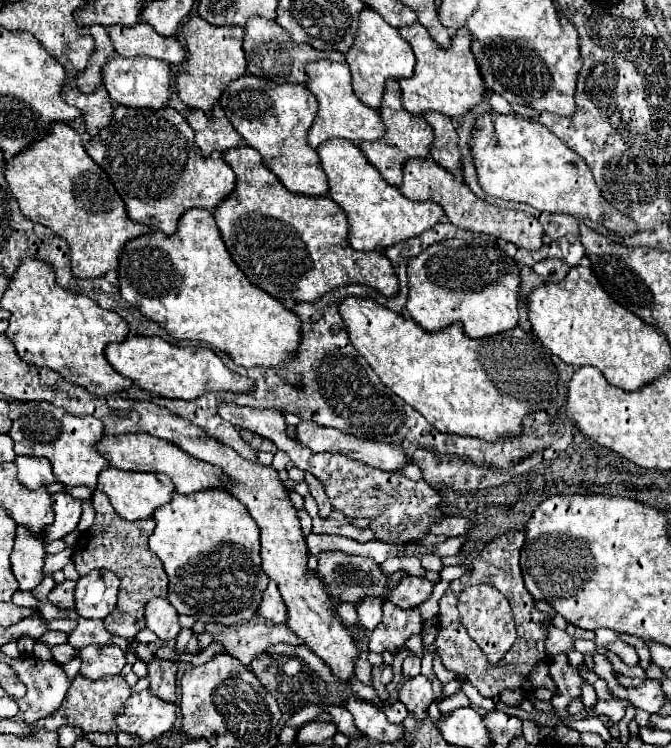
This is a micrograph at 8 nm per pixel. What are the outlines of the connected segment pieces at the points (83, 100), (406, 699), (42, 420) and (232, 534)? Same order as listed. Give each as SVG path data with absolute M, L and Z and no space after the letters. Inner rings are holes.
M65 85L62 89L61 96L67 104L79 108L83 112L83 122L85 122L85 130L93 136L99 132L99 128L107 126L107 122L111 122L111 110L113 110L113 102L107 94L107 90L103 90L101 86L95 88L91 94L83 94L79 90Z
M419 674L411 680L403 680L401 690L399 690L399 700L405 704L405 708L415 718L427 718L425 714L433 702L431 682L423 674Z
M13 402L11 420L13 428L9 436L15 442L15 454L47 458L53 466L55 478L69 488L73 486L95 488L97 474L109 466L109 460L95 448L95 444L105 436L105 432L103 432L103 422L93 416L73 416L67 410L53 406L51 402L37 402L37 404Z
M203 490L199 494L183 496L175 492L175 498L153 514L153 520L157 522L157 526L149 538L149 548L165 566L165 572L169 576L167 600L177 608L179 614L193 616L203 624L213 622L223 626L245 624L257 614L269 578L261 568L259 528L247 514L247 508L233 494L223 490Z

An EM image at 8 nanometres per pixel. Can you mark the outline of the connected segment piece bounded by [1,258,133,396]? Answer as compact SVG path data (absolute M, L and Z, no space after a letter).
M27 258L19 266L1 300L1 308L11 312L5 336L27 364L51 368L67 382L83 386L97 396L129 390L133 382L115 372L105 358L107 344L123 342L129 336L129 324L119 314L99 308L91 298L75 296L55 286L53 276L51 266L35 262L35 258Z

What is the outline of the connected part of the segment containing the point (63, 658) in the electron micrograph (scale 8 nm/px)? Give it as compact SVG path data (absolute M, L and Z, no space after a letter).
M61 644L61 646L53 646L53 648L51 648L51 654L53 654L53 658L55 658L57 662L67 664L69 660L73 660L73 658L79 654L79 650L75 650L71 644Z

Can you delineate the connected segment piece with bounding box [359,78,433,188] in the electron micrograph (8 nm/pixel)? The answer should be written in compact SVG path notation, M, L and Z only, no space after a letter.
M391 78L385 82L383 100L381 100L381 106L377 108L377 112L385 124L385 134L375 142L359 142L359 148L367 156L367 160L379 170L379 174L391 186L399 188L401 180L403 180L403 162L413 156L425 158L429 154L429 146L433 142L431 128L427 126L423 116L415 116L415 114L409 114L407 110L403 110L401 98L399 98L399 84L397 84L397 80L391 80Z

